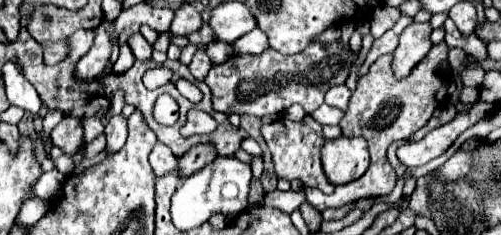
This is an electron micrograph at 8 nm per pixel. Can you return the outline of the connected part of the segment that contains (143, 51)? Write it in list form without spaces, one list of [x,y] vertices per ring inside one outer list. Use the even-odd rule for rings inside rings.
[[[139,31],[133,33],[133,35],[129,37],[129,45],[131,45],[131,49],[133,49],[135,59],[141,59],[141,61],[151,59],[151,51],[153,51],[153,47],[145,41],[145,37],[143,37]]]

